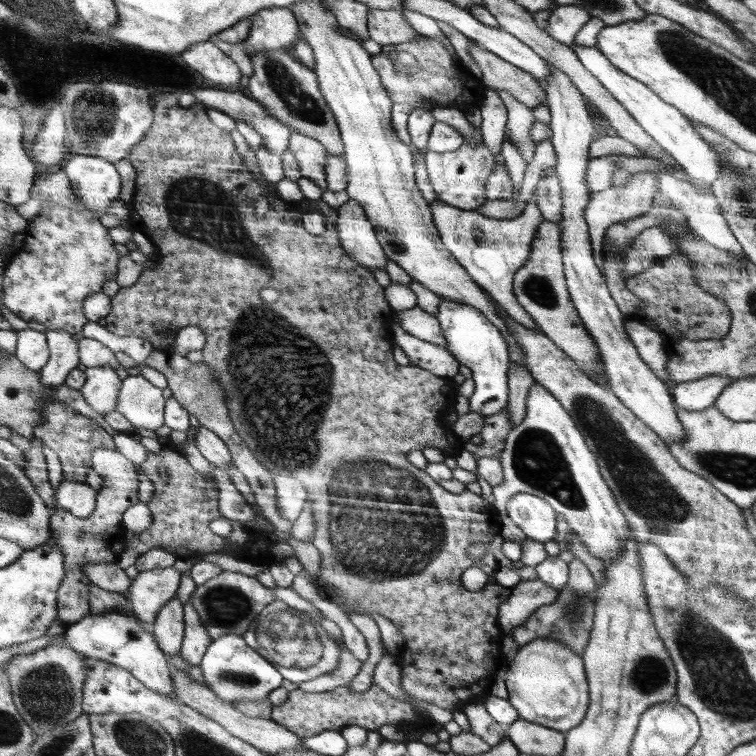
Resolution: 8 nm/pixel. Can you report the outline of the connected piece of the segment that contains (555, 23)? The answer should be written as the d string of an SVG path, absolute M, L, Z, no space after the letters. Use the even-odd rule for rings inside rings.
M560 5L550 13L547 34L562 44L571 46L578 31L590 20L590 13L581 6Z

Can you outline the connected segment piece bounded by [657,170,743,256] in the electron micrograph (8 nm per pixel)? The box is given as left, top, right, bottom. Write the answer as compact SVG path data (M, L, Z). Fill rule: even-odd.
M668 170L661 171L657 174L657 185L658 190L664 193L678 207L678 210L684 212L686 225L697 236L713 244L716 248L733 252L735 256L743 256L743 248L724 219L722 207L714 193L705 193L688 181L676 179L672 175L672 172Z

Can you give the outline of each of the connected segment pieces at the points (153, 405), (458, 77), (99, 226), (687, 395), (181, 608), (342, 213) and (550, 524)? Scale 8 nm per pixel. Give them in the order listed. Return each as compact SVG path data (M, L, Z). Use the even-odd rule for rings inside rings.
M129 375L123 380L117 406L134 423L134 433L140 429L167 431L164 388L154 386L143 375Z
M419 35L408 42L400 44L381 45L382 50L373 56L373 66L381 76L382 84L389 92L389 96L394 103L424 103L431 102L432 108L456 106L457 109L464 110L466 106L472 106L484 98L482 92L482 82L479 80L470 80L464 76L454 62L453 56L433 38ZM402 50L407 51L414 64L410 62L410 68L401 66L397 60ZM468 82L476 84L476 88L466 88ZM480 88L480 92L478 92Z
M45 201L44 211L42 211L38 217L34 218L32 223L34 224L26 230L26 240L22 251L18 251L5 268L4 305L25 321L36 321L44 324L48 328L47 330L67 330L73 335L81 334L85 330L85 326L90 322L90 319L86 318L86 314L84 314L84 302L86 302L86 298L92 296L94 292L102 292L107 280L118 278L118 264L120 264L120 256L122 256L122 254L116 250L116 246L114 245L116 242L110 234L111 228L104 226L104 224L100 222L100 217L98 217L94 210L90 209L83 201L79 202L79 204L71 204L70 206L52 201Z
M726 375L703 376L698 380L691 380L677 384L673 390L673 400L678 408L688 412L702 412L715 404L718 395L729 385Z
M176 597L162 608L158 620L151 628L170 660L183 650L187 633L185 616L185 604L180 597Z
M350 198L337 210L336 224L341 247L358 264L371 270L385 270L388 258L378 242L373 224L367 220L364 208Z
M520 493L506 505L508 516L528 538L546 543L556 534L557 514L549 502L532 494Z

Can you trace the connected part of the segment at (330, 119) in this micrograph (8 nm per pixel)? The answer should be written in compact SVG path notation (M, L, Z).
M288 49L260 51L249 56L252 61L252 76L248 80L248 90L250 96L258 101L267 110L268 114L277 118L280 122L287 124L292 131L299 132L315 138L327 150L327 154L334 156L344 156L344 141L341 139L341 131L338 128L336 117L333 115L332 109L324 100L320 89L318 88L318 79L312 69L302 65Z

